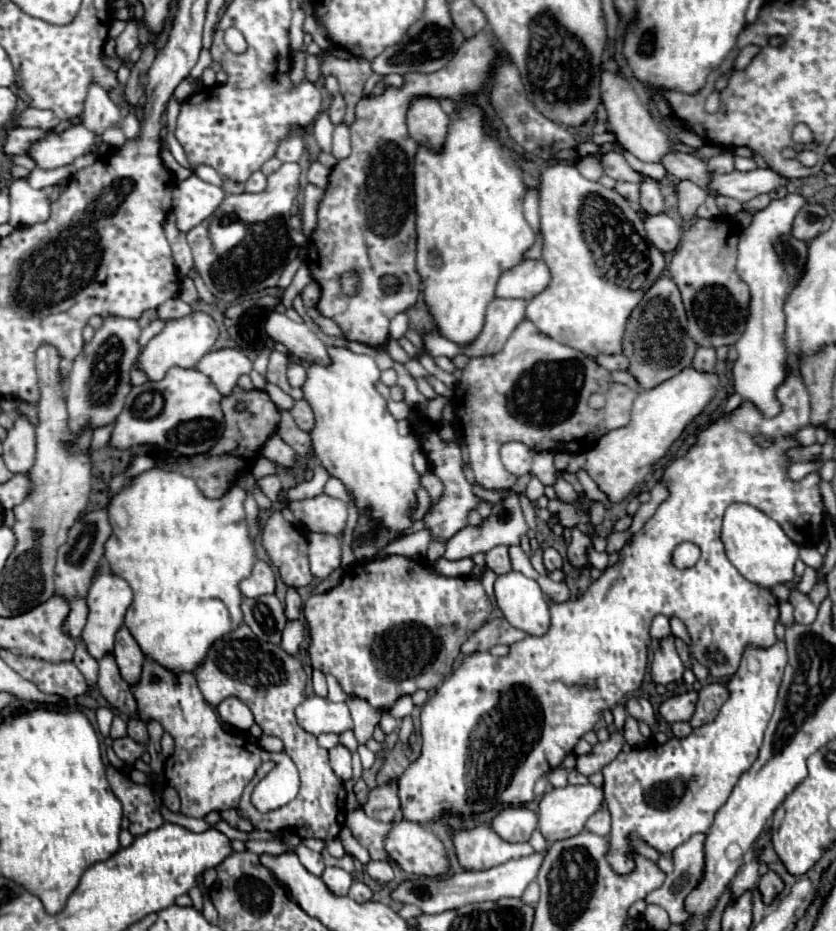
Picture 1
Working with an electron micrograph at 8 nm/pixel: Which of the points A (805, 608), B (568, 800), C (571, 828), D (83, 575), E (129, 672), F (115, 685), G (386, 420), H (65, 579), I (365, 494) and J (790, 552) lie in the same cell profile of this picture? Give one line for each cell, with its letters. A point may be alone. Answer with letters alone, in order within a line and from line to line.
A
B C
D H
E
F
G I
J

